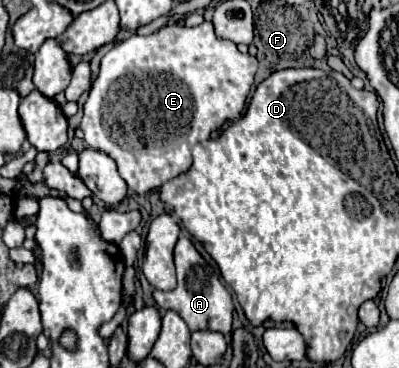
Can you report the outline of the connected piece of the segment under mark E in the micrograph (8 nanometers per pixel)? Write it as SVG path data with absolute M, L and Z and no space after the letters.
M203 22L195 28L167 24L149 36L131 34L101 58L97 80L83 106L81 130L85 142L117 162L119 174L131 190L137 194L157 190L167 180L189 170L191 148L197 142L209 140L225 122L241 116L255 72L257 58L241 54L233 42L217 40L211 22Z

